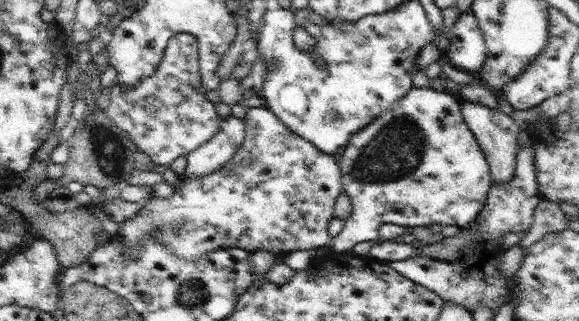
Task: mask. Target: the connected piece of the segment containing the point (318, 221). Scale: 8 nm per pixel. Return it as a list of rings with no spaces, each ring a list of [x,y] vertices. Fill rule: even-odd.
[[[266,106],[247,109],[245,117],[245,139],[233,159],[220,170],[211,175],[185,176],[179,175],[182,181],[168,198],[150,197],[140,212],[125,223],[110,242],[122,245],[122,253],[128,257],[142,255],[141,240],[154,236],[157,241],[166,243],[166,247],[178,259],[200,259],[206,251],[240,247],[248,252],[268,250],[275,255],[298,250],[317,250],[331,244],[328,227],[334,217],[334,207],[338,195],[343,192],[342,173],[337,156],[319,151],[312,142],[294,134]]]

